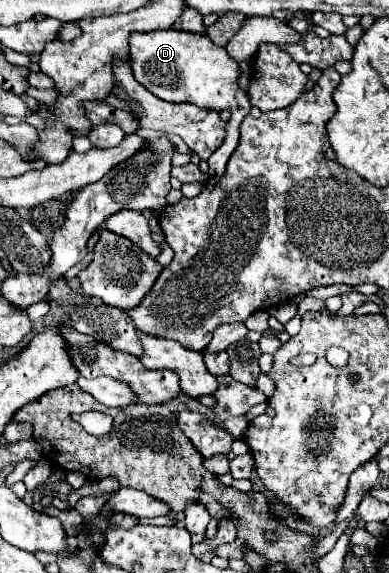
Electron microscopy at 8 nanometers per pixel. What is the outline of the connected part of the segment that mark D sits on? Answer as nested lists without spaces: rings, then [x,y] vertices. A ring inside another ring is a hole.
[[[149,31],[149,33],[131,33],[129,37],[129,47],[131,47],[131,69],[135,79],[153,95],[157,95],[163,101],[171,103],[193,103],[197,107],[205,109],[215,109],[231,111],[229,119],[229,131],[223,141],[223,153],[213,153],[209,157],[209,177],[221,175],[227,167],[227,161],[231,153],[235,151],[239,143],[239,125],[245,115],[249,115],[251,103],[247,99],[247,93],[243,93],[237,87],[239,79],[239,65],[229,57],[229,53],[223,47],[213,45],[207,35],[199,33],[189,33],[189,31]]]

